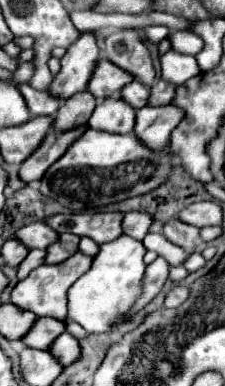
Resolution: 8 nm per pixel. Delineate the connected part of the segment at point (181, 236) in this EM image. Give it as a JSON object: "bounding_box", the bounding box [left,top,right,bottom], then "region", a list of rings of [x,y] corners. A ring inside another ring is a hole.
{"bounding_box":[163,219,199,253],"region":[[[171,219],[171,221],[163,227],[163,235],[165,235],[171,243],[183,247],[183,249],[189,251],[189,253],[193,253],[193,251],[197,249],[197,243],[195,243],[195,241],[197,241],[197,237],[199,237],[199,229],[193,227],[193,225],[187,225],[187,223],[181,223],[181,221],[177,221],[177,219]]]}

